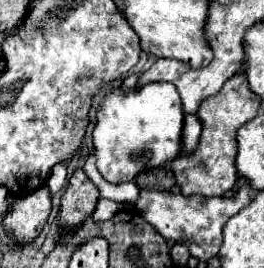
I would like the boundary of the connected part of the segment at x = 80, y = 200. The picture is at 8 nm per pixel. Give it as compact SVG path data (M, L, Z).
M75 169L75 173L69 179L67 191L61 197L61 213L59 221L63 227L75 227L85 217L89 217L95 211L99 199L97 187L91 183L91 179L85 175L83 169Z

